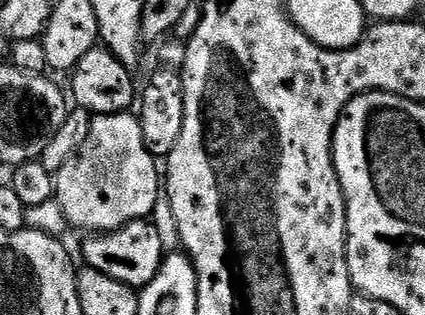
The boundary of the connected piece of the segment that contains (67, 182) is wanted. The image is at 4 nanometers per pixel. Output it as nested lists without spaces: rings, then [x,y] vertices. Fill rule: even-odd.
[[[133,113],[96,116],[91,125],[91,133],[87,133],[87,141],[83,141],[83,149],[79,149],[74,159],[67,161],[62,171],[56,172],[55,178],[55,198],[63,209],[70,228],[78,227],[81,231],[89,231],[85,233],[118,231],[137,219],[149,219],[157,204],[157,196],[163,191],[158,160],[145,148],[141,120]]]

